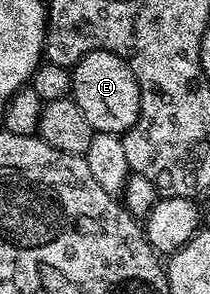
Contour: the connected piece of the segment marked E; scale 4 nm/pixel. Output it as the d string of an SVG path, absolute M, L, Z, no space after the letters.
M92 51L72 67L70 91L74 102L84 111L84 119L100 133L123 134L138 122L142 114L142 92L132 67L112 51Z

